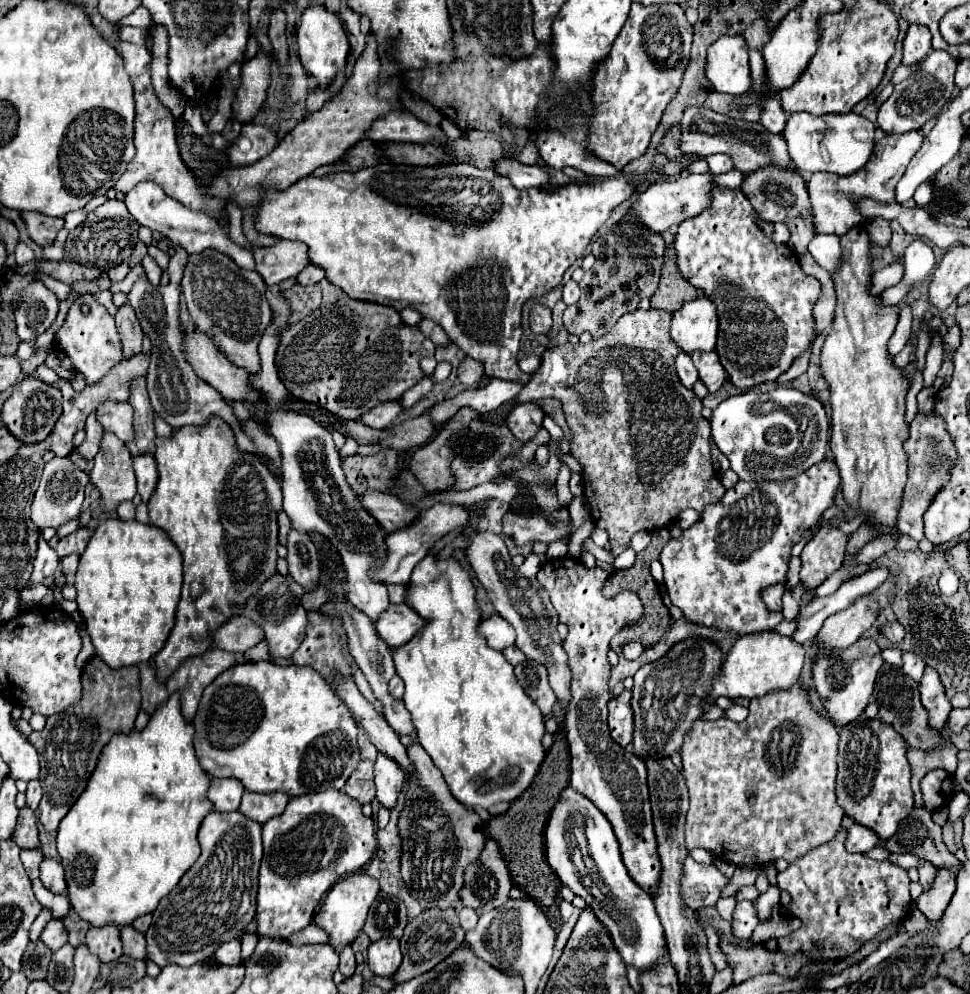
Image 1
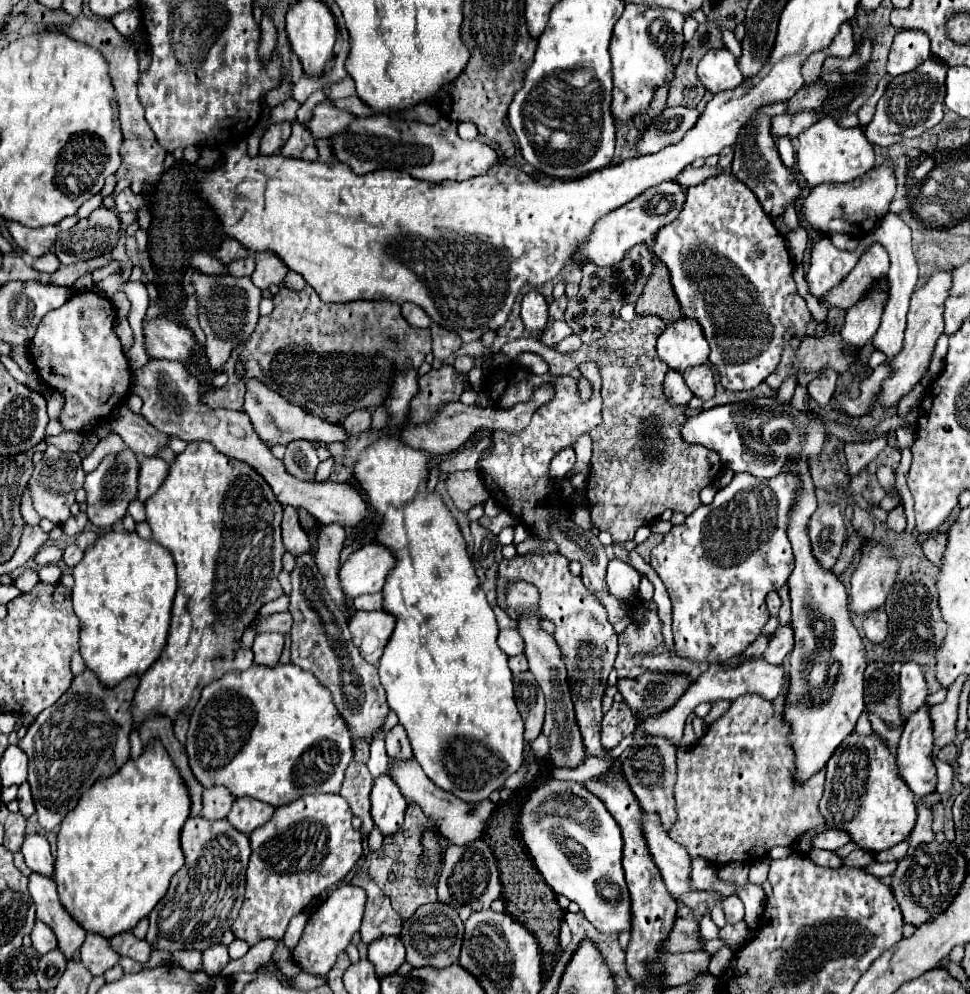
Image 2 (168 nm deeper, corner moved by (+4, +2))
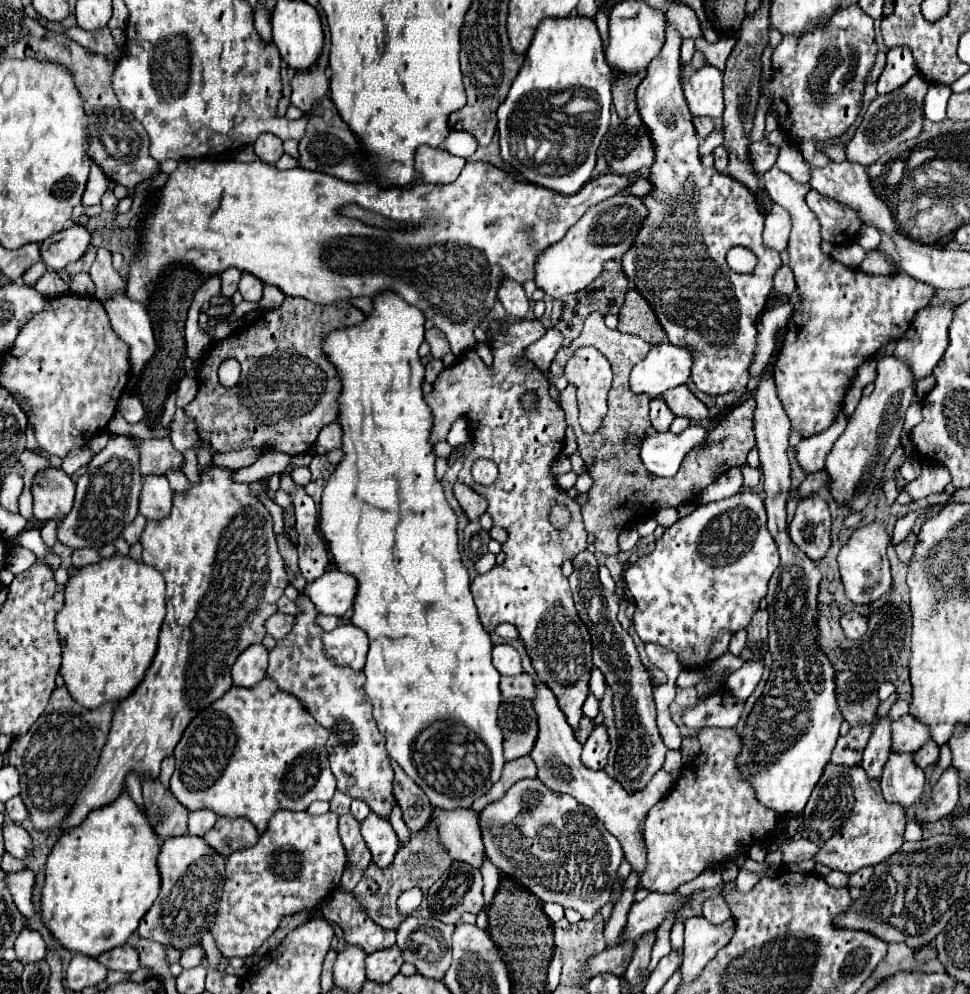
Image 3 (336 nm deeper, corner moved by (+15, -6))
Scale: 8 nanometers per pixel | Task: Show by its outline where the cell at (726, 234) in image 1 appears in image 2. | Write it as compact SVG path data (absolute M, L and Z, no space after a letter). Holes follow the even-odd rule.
M720 174L698 186L690 186L686 190L684 210L672 224L660 228L652 252L668 266L684 316L696 318L704 328L710 344L710 364L718 370L726 390L752 390L764 382L780 364L786 330L794 328L794 338L802 338L812 320L806 300L798 294L792 276L794 264L784 236L776 230L774 220L764 214L748 186L732 174Z

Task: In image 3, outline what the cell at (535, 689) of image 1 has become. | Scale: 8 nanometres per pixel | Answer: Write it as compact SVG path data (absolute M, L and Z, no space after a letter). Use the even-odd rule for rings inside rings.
M517 700L513 704L499 706L499 726L503 730L505 760L527 756L537 740L537 714L529 700Z

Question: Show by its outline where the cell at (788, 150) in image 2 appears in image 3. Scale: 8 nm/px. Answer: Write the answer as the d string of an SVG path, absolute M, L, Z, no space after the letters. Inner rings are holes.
M773 166L765 176L765 190L769 192L771 200L791 212L791 238L789 238L789 268L795 278L795 286L801 298L801 308L793 310L791 322L787 324L787 334L783 340L783 348L777 356L777 362L773 366L773 378L775 386L779 390L781 402L785 406L785 412L791 420L791 432L799 432L803 438L811 438L815 434L821 434L839 414L839 408L843 406L845 392L851 388L857 370L863 362L873 360L875 354L881 352L881 348L889 340L899 340L907 328L911 328L911 322L915 314L925 308L931 298L935 296L935 288L913 280L911 276L899 272L891 276L873 276L863 274L859 268L845 268L839 262L833 262L831 256L823 254L821 250L821 224L817 216L809 210L805 204L805 194L811 190L809 184L797 184L787 174L783 174L777 166Z

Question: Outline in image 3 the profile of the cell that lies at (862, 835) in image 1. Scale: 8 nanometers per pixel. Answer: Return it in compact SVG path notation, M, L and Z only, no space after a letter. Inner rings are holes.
M799 838L799 840L785 842L781 846L781 852L783 852L783 862L785 864L791 864L791 862L809 860L813 856L813 852L817 852L817 848L815 848L815 844L811 844L811 840Z

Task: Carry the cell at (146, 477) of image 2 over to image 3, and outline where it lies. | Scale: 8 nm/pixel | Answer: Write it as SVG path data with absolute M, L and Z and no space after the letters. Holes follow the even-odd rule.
M147 476L143 482L139 514L147 520L163 520L171 514L173 506L173 490L169 490L169 482L165 476Z

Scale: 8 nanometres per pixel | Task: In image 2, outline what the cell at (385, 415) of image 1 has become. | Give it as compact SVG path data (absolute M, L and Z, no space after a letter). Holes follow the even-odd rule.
M358 410L358 412L352 412L350 416L346 416L342 420L344 428L348 428L348 432L352 434L360 434L360 432L366 432L372 424L372 414L368 410Z

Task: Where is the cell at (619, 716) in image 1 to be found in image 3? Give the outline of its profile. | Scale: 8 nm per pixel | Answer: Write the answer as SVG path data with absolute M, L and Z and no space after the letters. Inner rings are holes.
M599 724L591 736L587 738L581 754L581 762L591 770L603 770L607 764L607 752L609 752L609 736L607 728Z

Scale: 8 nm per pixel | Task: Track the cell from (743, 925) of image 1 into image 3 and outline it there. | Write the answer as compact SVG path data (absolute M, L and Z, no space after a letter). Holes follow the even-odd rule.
M715 894L715 896L709 896L703 900L703 916L711 922L711 924L721 924L725 920L731 918L731 912L729 912L729 906L727 902L723 900L721 894Z

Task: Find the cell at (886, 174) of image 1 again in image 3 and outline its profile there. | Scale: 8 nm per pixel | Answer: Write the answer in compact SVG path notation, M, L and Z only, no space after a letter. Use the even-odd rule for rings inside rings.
M813 190L807 194L807 206L815 212L821 222L823 240L831 244L849 244L855 240L855 234L861 228L857 212L849 212L849 208L845 208L843 204L821 198L821 194Z

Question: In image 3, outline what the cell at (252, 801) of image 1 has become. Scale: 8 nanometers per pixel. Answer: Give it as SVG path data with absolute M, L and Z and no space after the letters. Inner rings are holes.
M219 818L217 824L203 836L203 840L221 856L231 856L237 850L249 848L257 844L259 832L249 824L249 820L229 820L229 818Z

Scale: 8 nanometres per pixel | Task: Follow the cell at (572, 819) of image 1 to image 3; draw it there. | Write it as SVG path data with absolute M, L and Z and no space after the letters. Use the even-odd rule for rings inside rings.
M519 780L515 782L497 802L487 804L479 814L479 828L485 852L489 860L505 874L525 886L543 902L555 902L563 908L577 910L585 920L595 916L599 908L609 900L615 872L621 862L621 844L617 838L607 832L607 828L593 816L589 808L579 804L569 794L557 794L541 780Z

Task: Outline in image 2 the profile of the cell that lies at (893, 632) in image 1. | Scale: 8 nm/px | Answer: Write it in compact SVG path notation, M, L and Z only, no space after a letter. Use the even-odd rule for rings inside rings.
M876 610L876 612L872 612L866 620L864 620L864 632L866 632L866 638L870 640L870 642L874 642L874 644L880 644L880 642L884 642L886 640L886 636L888 636L888 616L886 616L886 612L882 612L882 610Z

